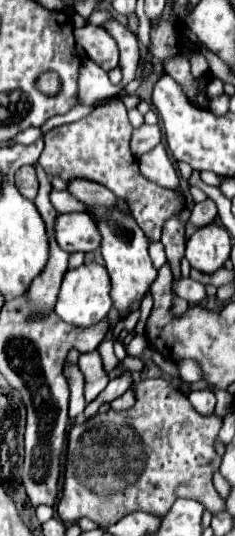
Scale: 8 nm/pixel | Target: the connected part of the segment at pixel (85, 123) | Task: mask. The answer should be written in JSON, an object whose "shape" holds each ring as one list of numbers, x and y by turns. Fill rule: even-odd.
{"shape":[[116,96,116,100,110,100,108,104,96,104,94,110,82,120,54,128,44,134,46,146,38,162,42,164,46,174,60,176,66,182,70,178,90,178,110,188,118,198,128,204,148,242,158,242,162,224,166,222,166,218,170,218,170,214,176,214,182,208,184,200,176,192,158,186,140,174,140,168,130,152,132,130,134,128,128,120,126,106]]}

